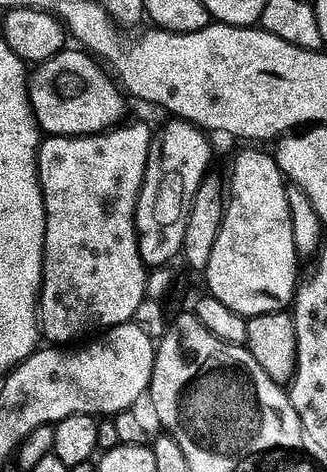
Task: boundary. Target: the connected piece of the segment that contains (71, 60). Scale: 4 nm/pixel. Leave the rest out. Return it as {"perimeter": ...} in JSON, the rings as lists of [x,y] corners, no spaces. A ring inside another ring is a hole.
{"perimeter":[[[67,48],[65,51],[57,53],[50,61],[37,66],[28,81],[30,106],[34,109],[34,118],[38,120],[39,130],[51,137],[98,135],[109,130],[115,123],[121,122],[123,120],[121,117],[126,113],[127,98],[123,96],[119,86],[109,76],[106,78],[102,74],[103,66],[89,52],[73,48]]]}

